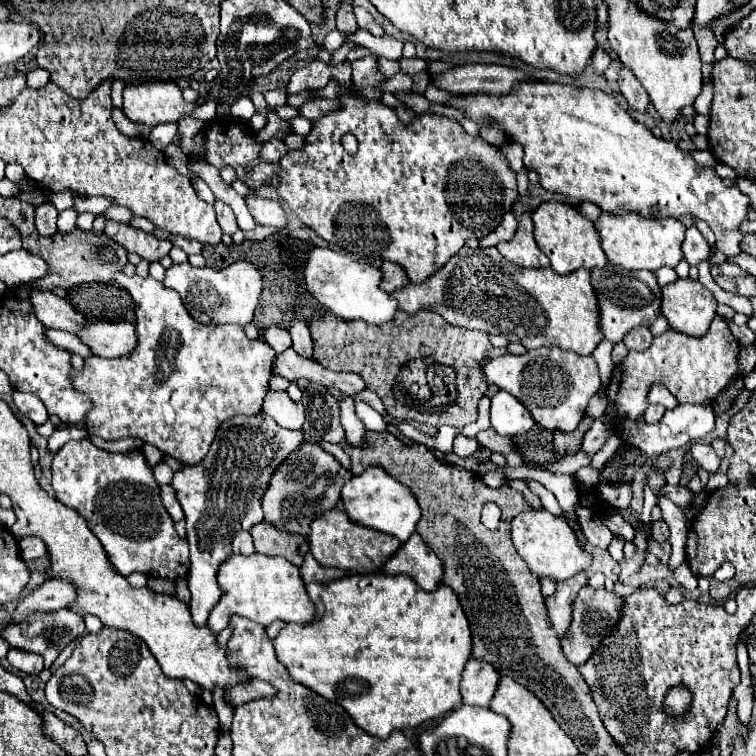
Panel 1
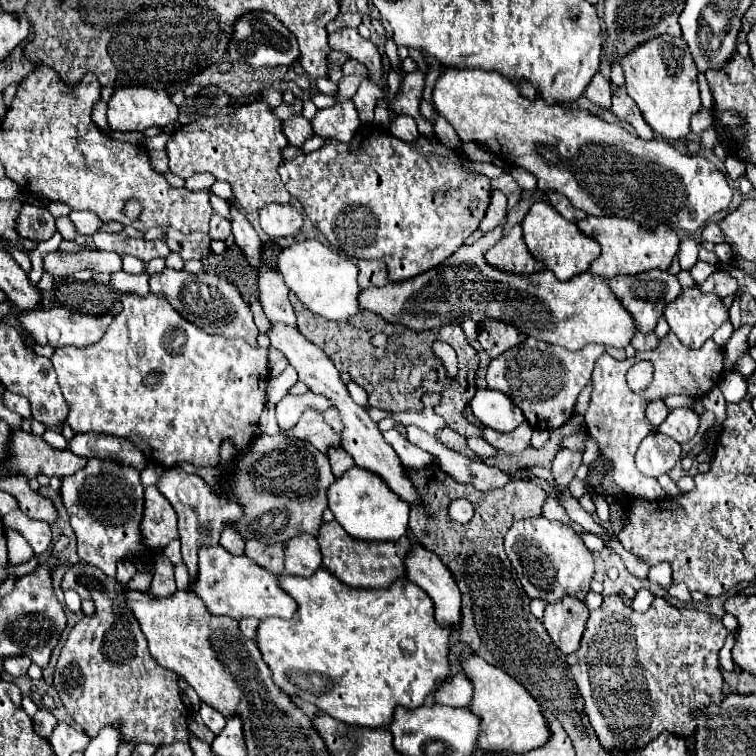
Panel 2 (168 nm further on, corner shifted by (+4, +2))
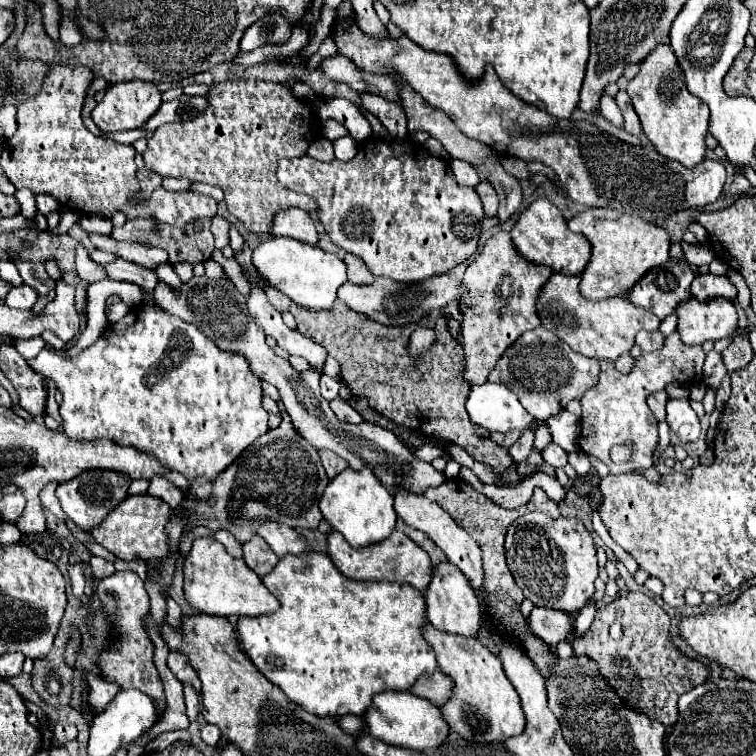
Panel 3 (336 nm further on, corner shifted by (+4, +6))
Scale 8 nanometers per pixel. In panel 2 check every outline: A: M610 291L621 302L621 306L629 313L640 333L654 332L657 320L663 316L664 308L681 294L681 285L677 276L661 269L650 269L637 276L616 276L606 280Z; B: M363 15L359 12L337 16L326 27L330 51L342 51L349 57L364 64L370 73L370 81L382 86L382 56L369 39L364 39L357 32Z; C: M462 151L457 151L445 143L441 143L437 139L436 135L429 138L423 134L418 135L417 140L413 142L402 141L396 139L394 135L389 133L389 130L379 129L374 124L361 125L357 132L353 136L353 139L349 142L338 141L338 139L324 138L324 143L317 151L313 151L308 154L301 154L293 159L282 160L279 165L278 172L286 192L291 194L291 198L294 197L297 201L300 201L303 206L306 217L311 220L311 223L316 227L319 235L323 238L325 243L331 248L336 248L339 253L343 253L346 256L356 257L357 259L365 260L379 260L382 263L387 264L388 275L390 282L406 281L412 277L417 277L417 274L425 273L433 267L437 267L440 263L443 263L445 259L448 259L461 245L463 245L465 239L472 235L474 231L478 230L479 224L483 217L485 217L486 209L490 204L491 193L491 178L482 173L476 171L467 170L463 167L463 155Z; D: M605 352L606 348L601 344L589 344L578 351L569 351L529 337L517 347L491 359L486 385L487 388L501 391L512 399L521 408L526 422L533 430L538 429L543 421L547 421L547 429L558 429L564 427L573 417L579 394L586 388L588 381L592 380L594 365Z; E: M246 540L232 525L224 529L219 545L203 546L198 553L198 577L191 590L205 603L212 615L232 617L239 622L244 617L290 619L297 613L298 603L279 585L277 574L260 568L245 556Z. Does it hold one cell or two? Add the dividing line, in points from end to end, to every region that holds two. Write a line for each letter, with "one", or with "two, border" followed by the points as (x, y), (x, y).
A: one
B: two, border (355, 28), (344, 25), (328, 34)
C: one
D: one
E: two, border (219, 544), (233, 554), (244, 554)

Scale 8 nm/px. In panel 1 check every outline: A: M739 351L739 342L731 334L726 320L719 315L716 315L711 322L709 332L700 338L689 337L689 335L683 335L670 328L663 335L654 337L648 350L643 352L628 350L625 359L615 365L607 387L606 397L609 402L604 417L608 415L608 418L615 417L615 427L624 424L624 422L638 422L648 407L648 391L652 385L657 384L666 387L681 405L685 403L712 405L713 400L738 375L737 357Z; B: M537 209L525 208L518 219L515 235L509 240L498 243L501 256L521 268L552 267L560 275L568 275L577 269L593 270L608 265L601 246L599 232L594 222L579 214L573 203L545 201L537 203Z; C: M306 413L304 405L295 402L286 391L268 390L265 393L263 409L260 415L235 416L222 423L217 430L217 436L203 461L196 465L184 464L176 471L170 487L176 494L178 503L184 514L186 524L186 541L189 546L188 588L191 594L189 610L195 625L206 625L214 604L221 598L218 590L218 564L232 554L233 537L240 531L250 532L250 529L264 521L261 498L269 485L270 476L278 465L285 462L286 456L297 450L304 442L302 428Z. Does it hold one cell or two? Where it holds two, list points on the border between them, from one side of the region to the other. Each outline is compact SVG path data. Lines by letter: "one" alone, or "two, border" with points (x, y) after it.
A: one
B: two, border (532, 209), (532, 235), (538, 248), (546, 256), (550, 265)
C: two, border (262, 412), (268, 414), (285, 428), (301, 430)

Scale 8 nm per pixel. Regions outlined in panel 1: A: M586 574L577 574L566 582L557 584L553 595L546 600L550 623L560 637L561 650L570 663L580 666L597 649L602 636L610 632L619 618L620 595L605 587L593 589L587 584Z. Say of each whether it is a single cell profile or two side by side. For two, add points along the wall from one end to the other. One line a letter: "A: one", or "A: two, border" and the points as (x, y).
A: two, border (586, 584), (572, 599), (569, 624), (560, 637)

